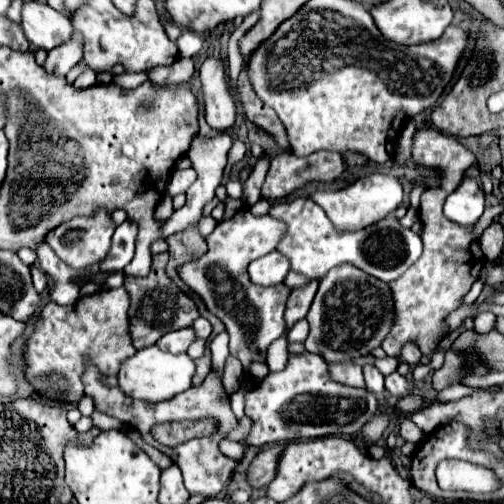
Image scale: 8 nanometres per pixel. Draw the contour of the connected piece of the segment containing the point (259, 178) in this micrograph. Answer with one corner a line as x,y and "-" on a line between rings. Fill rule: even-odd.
263,154
243,186
243,200
247,206
253,206
261,198
261,186
267,170
269,170
269,154

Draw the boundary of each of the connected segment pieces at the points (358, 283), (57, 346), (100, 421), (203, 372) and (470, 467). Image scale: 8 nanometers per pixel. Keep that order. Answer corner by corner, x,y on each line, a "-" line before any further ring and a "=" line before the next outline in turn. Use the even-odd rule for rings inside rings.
351,264
331,268
321,280
311,310
307,314
311,326
307,348
311,354
323,356
325,362
353,362
367,356
373,348
379,348
391,324
395,322
395,300
389,284
361,272
=
125,288
101,290
93,296
79,298
71,306
59,306
55,302
45,304
25,350
27,378
33,388
59,402
77,402
83,396
81,372
85,358
91,360
91,364
95,364
105,376
117,376
123,360
137,352
129,336
127,310
129,296
=
93,412
91,418
93,418
93,424
101,430
117,430
117,428
121,430
123,428
123,424
119,420
115,420
113,416
107,416
103,412
=
207,344
205,356
199,358
199,360
195,360
195,364
197,364
197,372
195,372
195,376
193,376
193,386
201,386
203,380
205,380
205,376
207,376
207,372
211,370
211,352
209,352
209,344
=
441,460
437,464
437,484
441,490
465,490
481,494
499,490
499,478
495,472
463,460

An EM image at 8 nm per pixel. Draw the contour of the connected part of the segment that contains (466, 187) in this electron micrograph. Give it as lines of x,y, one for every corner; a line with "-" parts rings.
465,176
455,192
445,200
445,216
463,226
475,226
485,210
485,198
475,178

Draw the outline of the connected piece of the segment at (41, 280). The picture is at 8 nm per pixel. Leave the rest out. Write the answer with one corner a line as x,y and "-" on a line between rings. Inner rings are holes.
37,264
31,266
31,272
33,272
33,284
35,284
35,290
37,290
39,294
47,292
47,290
49,290
49,278
47,278
47,274
43,274
43,270
41,270

